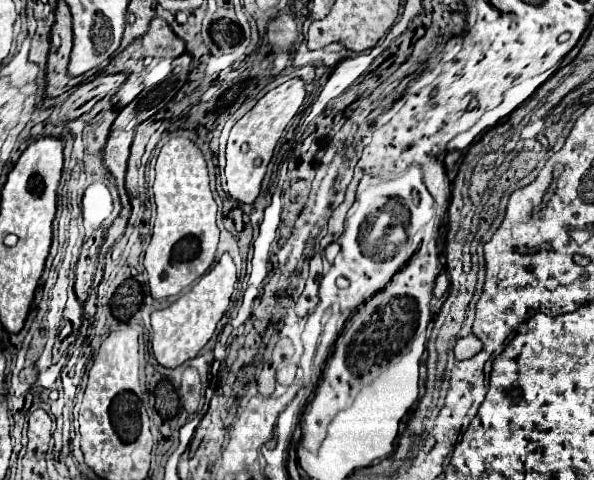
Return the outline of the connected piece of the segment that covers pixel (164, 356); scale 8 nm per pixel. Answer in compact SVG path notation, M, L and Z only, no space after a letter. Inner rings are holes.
M223 253L221 259L195 283L193 289L189 289L185 295L181 295L175 303L171 303L165 309L153 311L151 315L151 349L157 361L163 367L179 367L187 359L193 359L203 345L211 339L219 319L229 307L233 289L237 283L237 271L235 263L229 253Z

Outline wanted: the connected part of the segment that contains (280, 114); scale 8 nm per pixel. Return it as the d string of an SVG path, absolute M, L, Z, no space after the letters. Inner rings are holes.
M293 77L273 91L269 91L257 105L245 113L231 129L229 141L227 141L227 165L225 165L225 177L227 177L227 191L233 199L241 203L253 203L259 195L261 181L267 169L267 163L273 155L273 149L285 129L285 125L297 115L299 107L305 101L305 83L301 77Z

